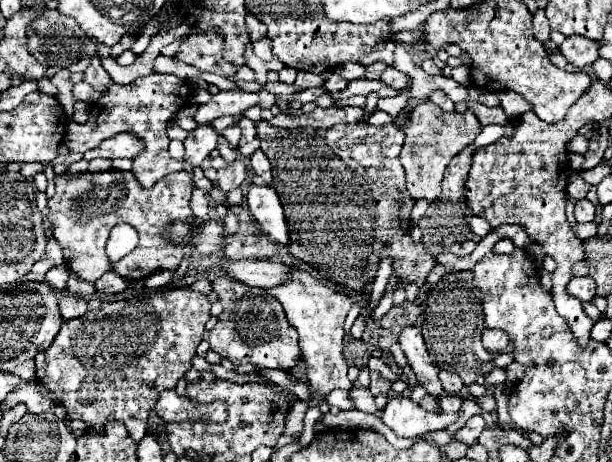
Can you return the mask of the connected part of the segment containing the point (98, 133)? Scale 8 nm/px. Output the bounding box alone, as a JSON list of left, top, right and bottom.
[65,55,191,189]

